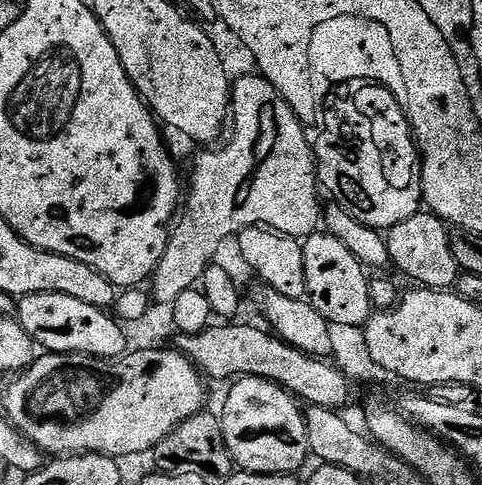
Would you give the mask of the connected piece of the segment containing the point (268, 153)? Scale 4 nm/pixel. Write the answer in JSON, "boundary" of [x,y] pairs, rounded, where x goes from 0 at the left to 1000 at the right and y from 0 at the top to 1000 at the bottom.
{"boundary":[[[537,153],[498,157],[492,165],[488,159],[477,181],[477,272],[479,264],[481,282],[473,299],[450,313],[419,315],[398,346],[398,373],[386,379],[386,419],[355,472],[344,515],[311,571],[311,608],[326,629],[355,631],[369,606],[409,592],[425,575],[434,544],[450,534],[448,518],[463,507],[465,495],[479,487],[483,493],[504,470],[546,466],[595,487],[637,491],[666,468],[668,396],[660,386],[649,299],[643,289],[639,297],[633,258],[622,254],[610,227],[602,227],[560,167]]]}

